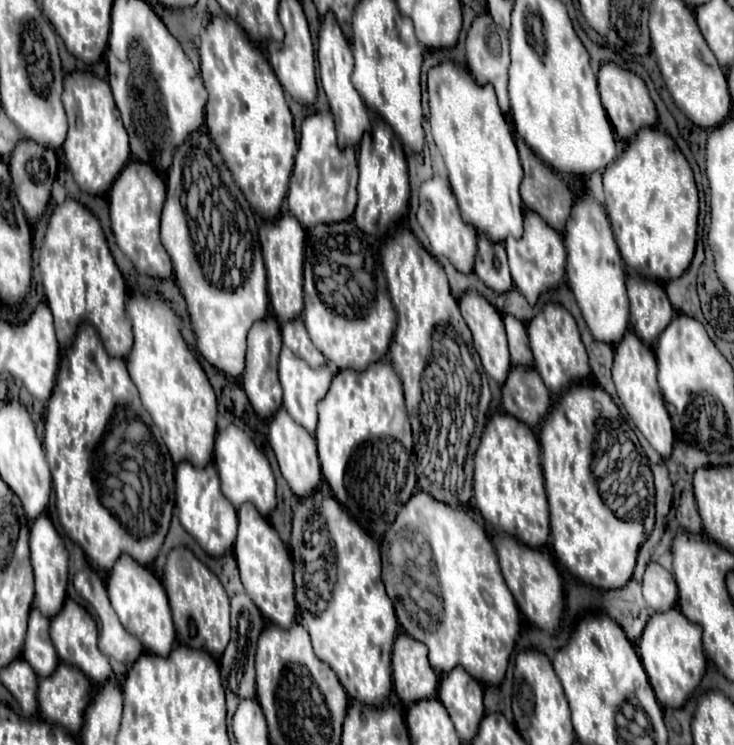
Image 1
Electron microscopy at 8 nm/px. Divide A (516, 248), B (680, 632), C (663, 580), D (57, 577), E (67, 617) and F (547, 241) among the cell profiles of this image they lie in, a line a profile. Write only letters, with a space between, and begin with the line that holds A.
A F
B
C
D
E

